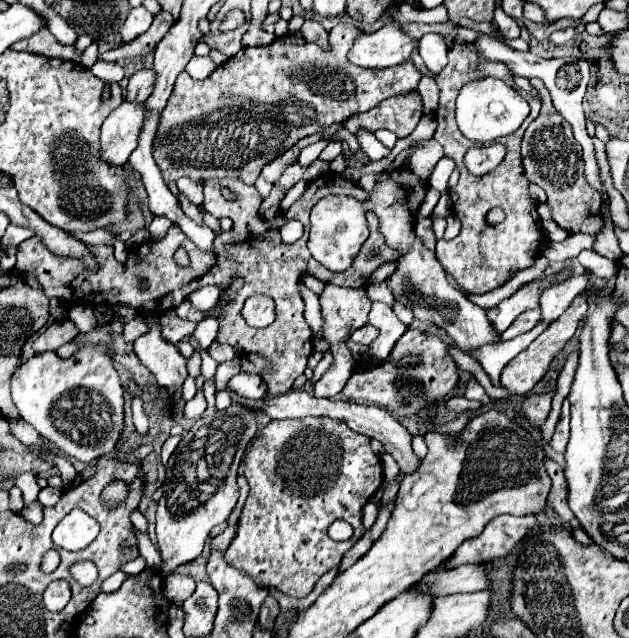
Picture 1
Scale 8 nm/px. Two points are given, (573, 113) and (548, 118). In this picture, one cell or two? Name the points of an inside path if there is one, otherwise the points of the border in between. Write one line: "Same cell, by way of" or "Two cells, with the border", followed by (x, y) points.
Two cells, with the border (529, 80), (539, 78), (541, 81), (544, 81), (545, 87), (551, 94), (555, 109), (571, 124), (575, 139), (582, 147), (584, 167)

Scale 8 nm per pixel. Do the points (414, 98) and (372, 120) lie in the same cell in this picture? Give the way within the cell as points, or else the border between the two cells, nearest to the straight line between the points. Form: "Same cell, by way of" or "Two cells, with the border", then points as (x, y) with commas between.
Same cell, by way of (385, 105), (376, 124)

